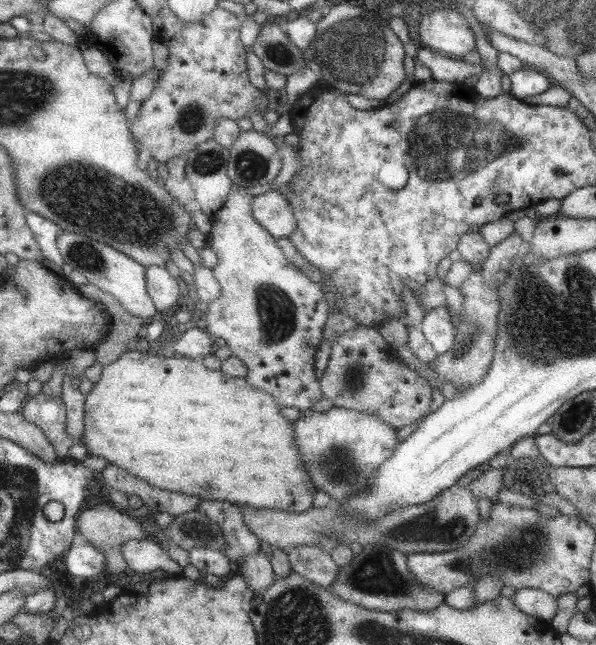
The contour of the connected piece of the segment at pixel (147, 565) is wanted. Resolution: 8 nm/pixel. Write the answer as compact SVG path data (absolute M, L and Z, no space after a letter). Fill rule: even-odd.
M129 540L121 544L126 566L135 572L164 571L171 577L180 576L182 567L169 558L169 555L154 540Z

